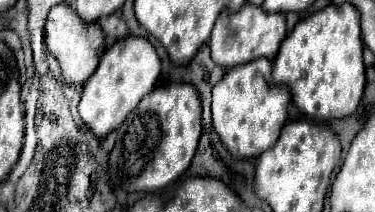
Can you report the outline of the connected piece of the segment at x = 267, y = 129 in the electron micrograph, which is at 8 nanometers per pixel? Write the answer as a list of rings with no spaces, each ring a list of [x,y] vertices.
[[[266,58],[252,60],[250,64],[230,68],[224,74],[224,78],[212,88],[212,126],[234,158],[256,158],[262,152],[266,152],[266,148],[270,148],[274,140],[278,140],[278,132],[282,130],[288,116],[288,104],[290,104],[290,90],[286,86],[274,84],[272,62]]]

